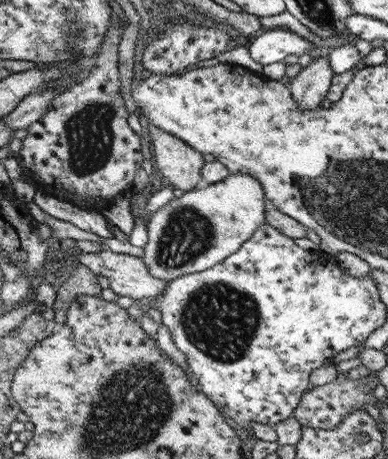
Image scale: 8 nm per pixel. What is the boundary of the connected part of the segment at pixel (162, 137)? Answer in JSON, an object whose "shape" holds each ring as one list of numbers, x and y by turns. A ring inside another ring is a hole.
{"shape":[[149,123,148,129,155,149,155,162,164,178,185,192,202,185,203,154,153,124]]}

